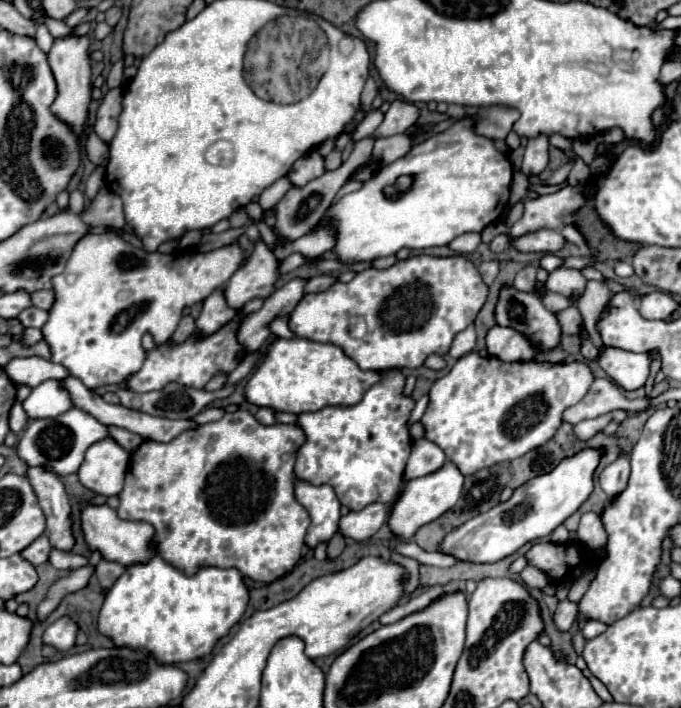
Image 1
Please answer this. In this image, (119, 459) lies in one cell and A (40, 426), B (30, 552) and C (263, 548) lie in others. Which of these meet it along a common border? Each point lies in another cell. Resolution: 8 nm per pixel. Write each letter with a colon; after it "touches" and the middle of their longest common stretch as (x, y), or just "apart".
A: touches (88, 448)
B: apart
C: touches (125, 475)

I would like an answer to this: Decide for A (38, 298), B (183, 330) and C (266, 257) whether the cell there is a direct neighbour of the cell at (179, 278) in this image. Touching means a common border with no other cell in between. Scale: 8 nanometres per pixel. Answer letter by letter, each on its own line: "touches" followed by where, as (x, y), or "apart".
A: touches (53, 299)
B: touches (177, 327)
C: touches (230, 276)

